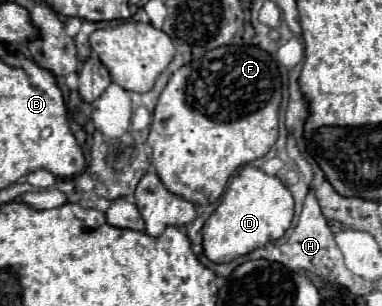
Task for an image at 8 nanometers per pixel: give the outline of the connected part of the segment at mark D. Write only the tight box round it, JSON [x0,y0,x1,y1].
[203,166,293,262]

